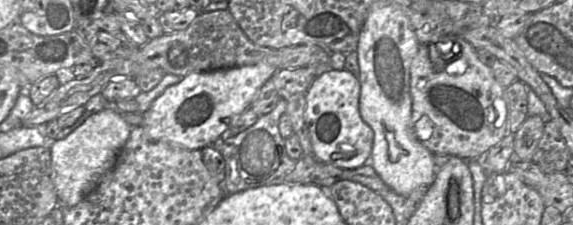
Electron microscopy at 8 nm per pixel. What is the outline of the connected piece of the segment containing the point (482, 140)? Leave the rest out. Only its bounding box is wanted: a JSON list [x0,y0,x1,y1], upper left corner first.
[410,38,509,160]

